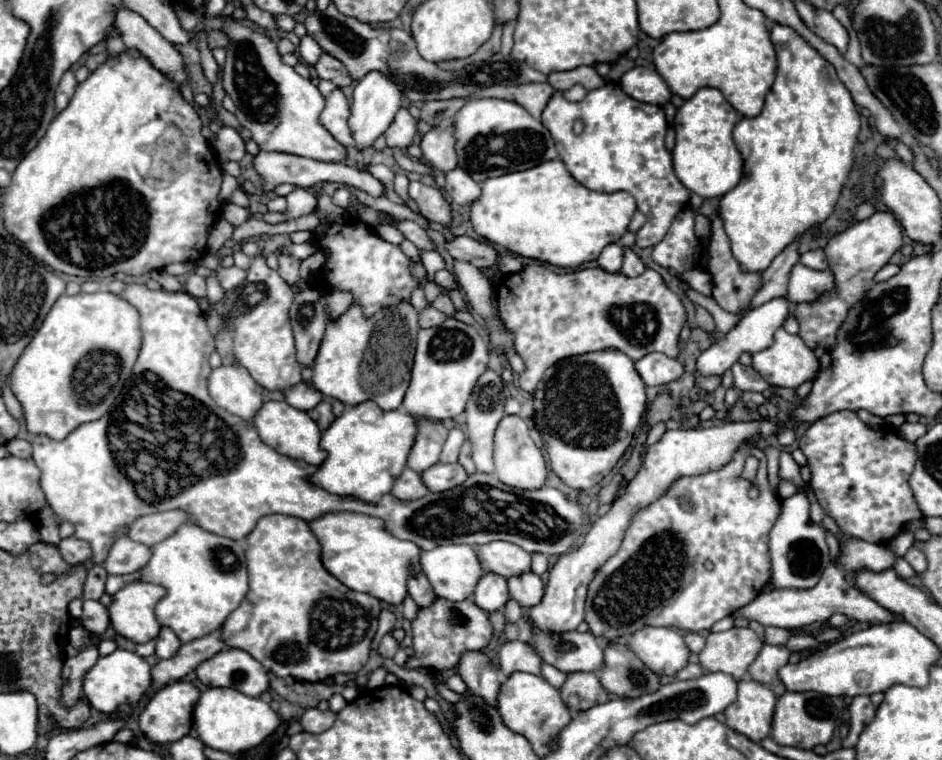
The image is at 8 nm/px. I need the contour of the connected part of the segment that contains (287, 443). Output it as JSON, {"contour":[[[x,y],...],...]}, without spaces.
{"contour":[[[264,402],[260,406],[260,410],[256,412],[252,424],[256,426],[260,440],[266,446],[272,446],[276,452],[288,456],[288,458],[296,458],[296,460],[304,460],[308,464],[318,466],[326,454],[324,450],[320,450],[320,430],[316,426],[316,422],[302,410],[296,410],[292,406],[288,406],[286,402]]]}

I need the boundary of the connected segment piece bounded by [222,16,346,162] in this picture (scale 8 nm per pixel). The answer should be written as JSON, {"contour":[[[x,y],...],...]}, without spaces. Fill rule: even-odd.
{"contour":[[[232,16],[222,18],[222,32],[228,36],[222,86],[236,104],[238,122],[252,132],[254,142],[268,152],[286,152],[322,162],[342,162],[346,148],[318,122],[324,96],[292,66],[282,62],[278,44]]]}

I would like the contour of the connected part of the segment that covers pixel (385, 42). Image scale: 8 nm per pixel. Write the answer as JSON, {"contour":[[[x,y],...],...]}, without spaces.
{"contour":[[[330,6],[324,12],[314,12],[304,20],[308,34],[318,42],[318,46],[328,52],[330,56],[338,58],[346,70],[350,72],[352,80],[364,78],[368,72],[382,72],[384,76],[392,78],[402,90],[402,94],[412,102],[426,102],[426,100],[448,100],[448,98],[464,98],[482,86],[492,84],[526,84],[526,82],[546,82],[546,76],[538,70],[530,68],[526,62],[516,62],[510,56],[494,54],[490,60],[470,64],[460,72],[446,72],[440,70],[434,62],[424,60],[418,50],[416,42],[408,32],[396,28],[372,28],[358,18],[340,14],[336,6]]]}

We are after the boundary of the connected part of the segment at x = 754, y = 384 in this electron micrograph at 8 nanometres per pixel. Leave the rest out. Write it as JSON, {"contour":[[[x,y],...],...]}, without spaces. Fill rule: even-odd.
{"contour":[[[740,362],[732,366],[732,374],[734,374],[734,388],[742,392],[762,392],[770,388],[770,384],[764,382],[764,378],[756,374],[756,370],[752,370],[750,366],[742,366]]]}

